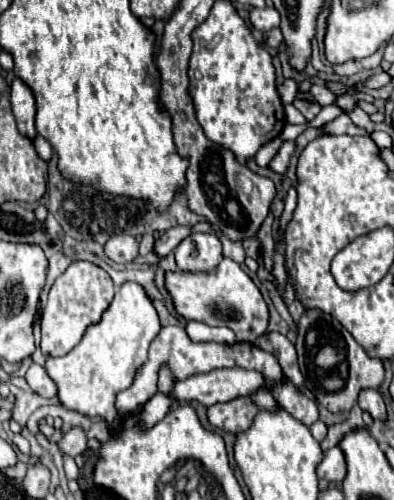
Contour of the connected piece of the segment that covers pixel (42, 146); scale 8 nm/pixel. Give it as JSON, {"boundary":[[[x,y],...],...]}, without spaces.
{"boundary":[[[41,135],[35,137],[35,149],[37,149],[37,155],[39,155],[45,163],[51,161],[51,157],[53,157],[53,149],[51,149],[51,145],[49,145]]]}

